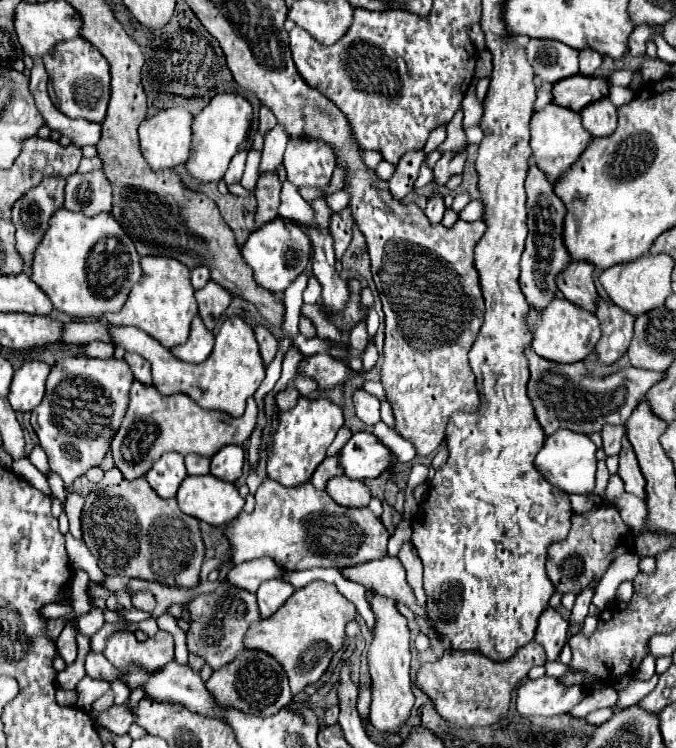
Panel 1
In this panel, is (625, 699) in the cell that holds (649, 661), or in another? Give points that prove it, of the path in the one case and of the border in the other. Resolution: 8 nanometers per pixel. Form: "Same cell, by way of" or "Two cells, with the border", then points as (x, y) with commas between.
Two cells, with the border (634, 677), (638, 678), (639, 680), (642, 680), (643, 682), (646, 682), (646, 680), (650, 680), (650, 678), (652, 678), (652, 676), (656, 674)

